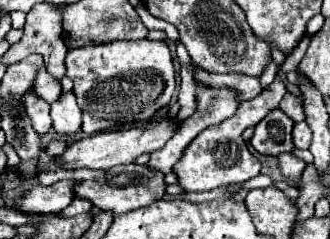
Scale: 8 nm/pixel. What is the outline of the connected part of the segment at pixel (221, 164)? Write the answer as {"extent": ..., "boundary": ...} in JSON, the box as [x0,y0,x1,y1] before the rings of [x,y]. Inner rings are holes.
{"extent":[174,34,312,192],"boundary":[[[310,34],[300,40],[300,44],[296,46],[296,50],[290,56],[286,56],[286,62],[278,68],[278,74],[276,74],[274,82],[268,88],[264,88],[256,98],[242,102],[240,108],[238,108],[238,112],[230,120],[226,120],[226,122],[222,122],[218,126],[206,128],[204,132],[200,132],[190,142],[190,146],[186,148],[182,160],[174,166],[174,172],[178,176],[178,184],[186,192],[206,192],[206,190],[214,190],[218,186],[242,184],[244,180],[260,174],[260,162],[258,162],[258,158],[254,154],[248,152],[248,148],[246,148],[246,144],[242,140],[242,132],[248,126],[256,126],[262,120],[262,116],[266,116],[272,108],[278,108],[282,96],[288,92],[286,90],[286,72],[290,72],[290,70],[294,70],[298,66],[298,62],[302,60],[302,56],[308,50],[310,40],[312,40]]]}

